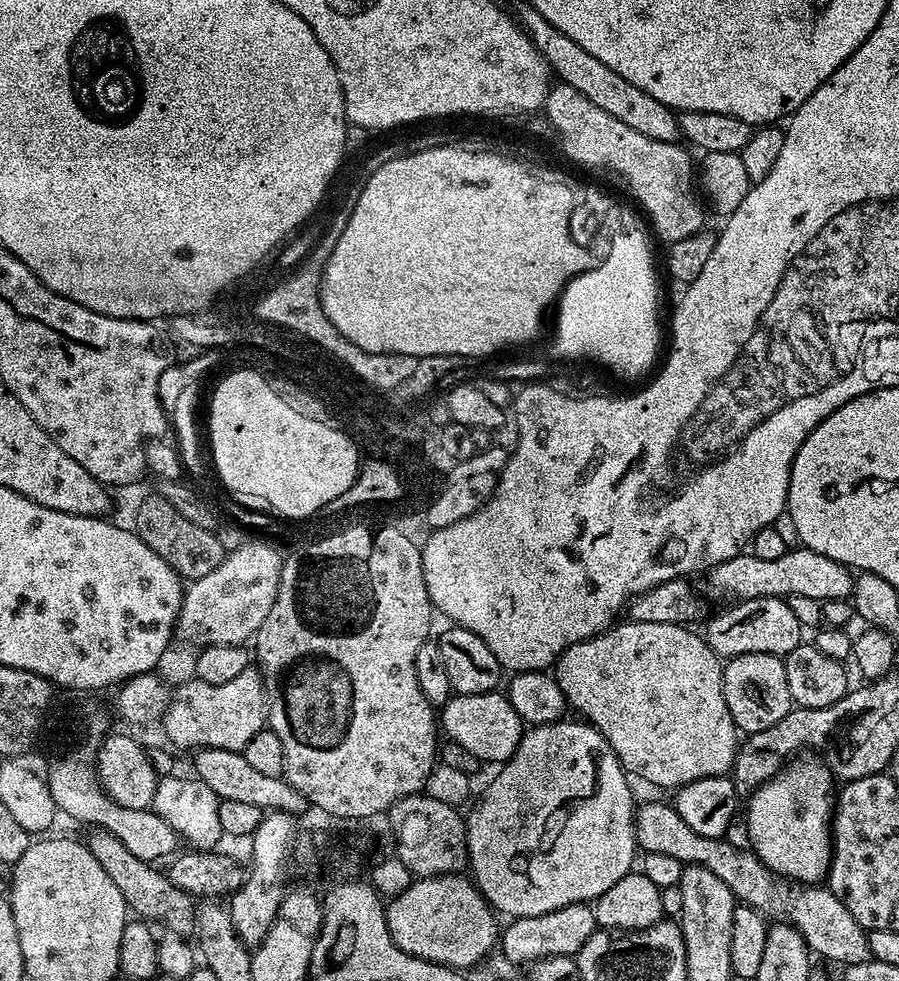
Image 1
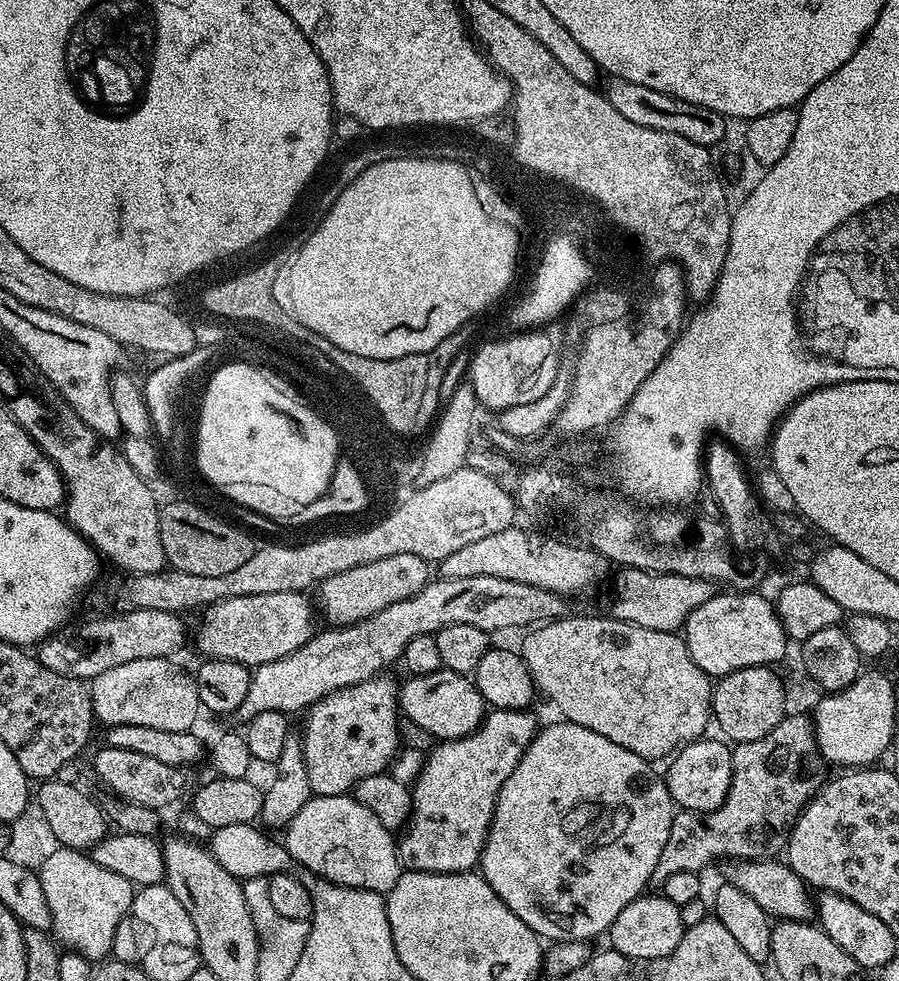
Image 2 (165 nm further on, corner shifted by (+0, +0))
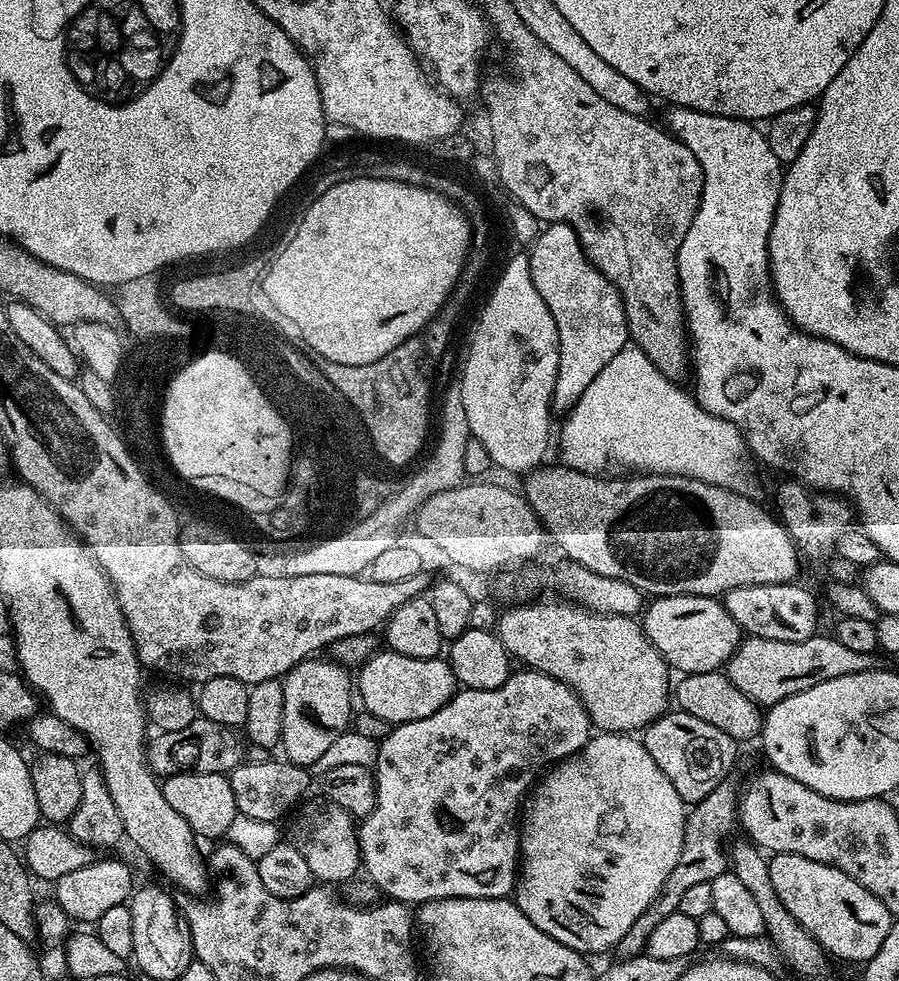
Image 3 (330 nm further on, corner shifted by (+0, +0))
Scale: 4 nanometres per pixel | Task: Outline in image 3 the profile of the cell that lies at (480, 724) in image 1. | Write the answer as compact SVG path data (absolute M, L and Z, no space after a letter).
M391 650L373 651L358 668L358 700L370 714L384 718L390 725L414 722L418 718L430 718L458 691L456 675L447 659L406 658Z

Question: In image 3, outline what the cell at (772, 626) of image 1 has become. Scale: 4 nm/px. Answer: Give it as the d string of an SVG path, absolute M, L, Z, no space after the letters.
M658 596L643 609L646 638L677 673L715 672L723 669L739 646L742 633L719 599L710 596Z

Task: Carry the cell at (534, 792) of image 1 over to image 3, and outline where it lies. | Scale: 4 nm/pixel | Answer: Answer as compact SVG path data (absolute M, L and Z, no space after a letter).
M600 732L593 735L588 745L581 752L576 752L565 760L559 761L547 769L539 777L534 791L527 797L522 808L522 823L520 825L520 863L518 865L518 879L514 889L514 902L550 938L570 946L575 952L589 954L588 952L604 952L615 949L617 942L642 918L646 906L654 902L658 890L662 890L662 882L670 878L670 870L678 862L678 854L682 854L684 841L684 821L686 819L686 805L684 799L674 790L670 778L658 770L658 762L650 758L643 743L635 735L623 732Z

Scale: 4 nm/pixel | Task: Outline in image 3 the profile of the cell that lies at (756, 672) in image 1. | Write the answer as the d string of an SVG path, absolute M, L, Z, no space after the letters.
M723 671L690 672L679 677L680 685L674 688L674 704L677 709L694 718L702 718L702 722L710 722L710 726L718 726L731 740L743 742L759 737L760 727L764 725L764 712L761 705L755 704Z

